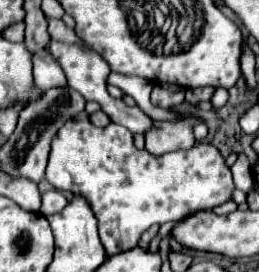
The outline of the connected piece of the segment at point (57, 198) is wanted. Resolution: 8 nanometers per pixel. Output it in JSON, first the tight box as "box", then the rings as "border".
{"box":[40,189,68,215],"border":[[[52,189],[52,191],[46,191],[46,193],[42,195],[42,207],[40,207],[40,213],[44,213],[44,215],[60,213],[66,205],[68,205],[68,199],[64,197],[64,193]]]}

